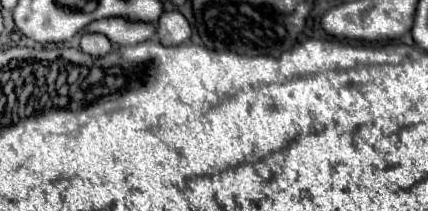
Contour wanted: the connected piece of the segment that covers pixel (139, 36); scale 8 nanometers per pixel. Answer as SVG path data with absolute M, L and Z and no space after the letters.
M102 18L92 22L88 28L88 32L100 32L104 34L110 42L118 44L118 46L126 46L126 44L140 44L150 40L156 34L156 24L152 22L140 22L140 20L128 20L128 18Z

